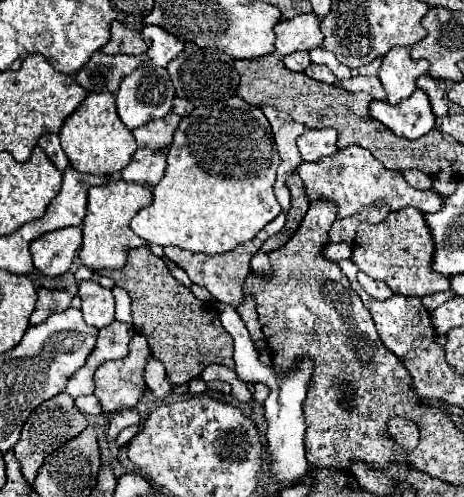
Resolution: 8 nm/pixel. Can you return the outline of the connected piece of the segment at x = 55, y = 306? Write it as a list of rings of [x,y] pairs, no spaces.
[[[38,290],[38,302],[36,302],[36,310],[30,316],[30,324],[38,326],[42,324],[50,314],[54,312],[64,312],[66,308],[70,308],[72,302],[72,294],[68,290]]]

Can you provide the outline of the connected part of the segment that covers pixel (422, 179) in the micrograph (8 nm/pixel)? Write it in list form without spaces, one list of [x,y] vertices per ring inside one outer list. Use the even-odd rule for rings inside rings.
[[[406,170],[406,172],[402,172],[402,176],[404,176],[404,180],[410,184],[410,186],[414,186],[414,188],[420,188],[420,190],[432,190],[432,180],[422,172],[422,170]]]

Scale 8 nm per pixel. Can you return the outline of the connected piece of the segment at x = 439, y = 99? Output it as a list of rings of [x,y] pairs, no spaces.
[[[420,76],[418,82],[416,82],[416,86],[428,94],[432,110],[434,110],[436,116],[444,116],[448,112],[448,104],[446,104],[446,96],[444,96],[446,94],[444,82],[434,80],[430,76]]]

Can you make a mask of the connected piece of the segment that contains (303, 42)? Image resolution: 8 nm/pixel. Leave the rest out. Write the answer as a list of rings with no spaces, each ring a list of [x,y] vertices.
[[[300,14],[292,20],[282,20],[276,28],[276,54],[282,58],[298,50],[318,48],[324,40],[316,14]]]

